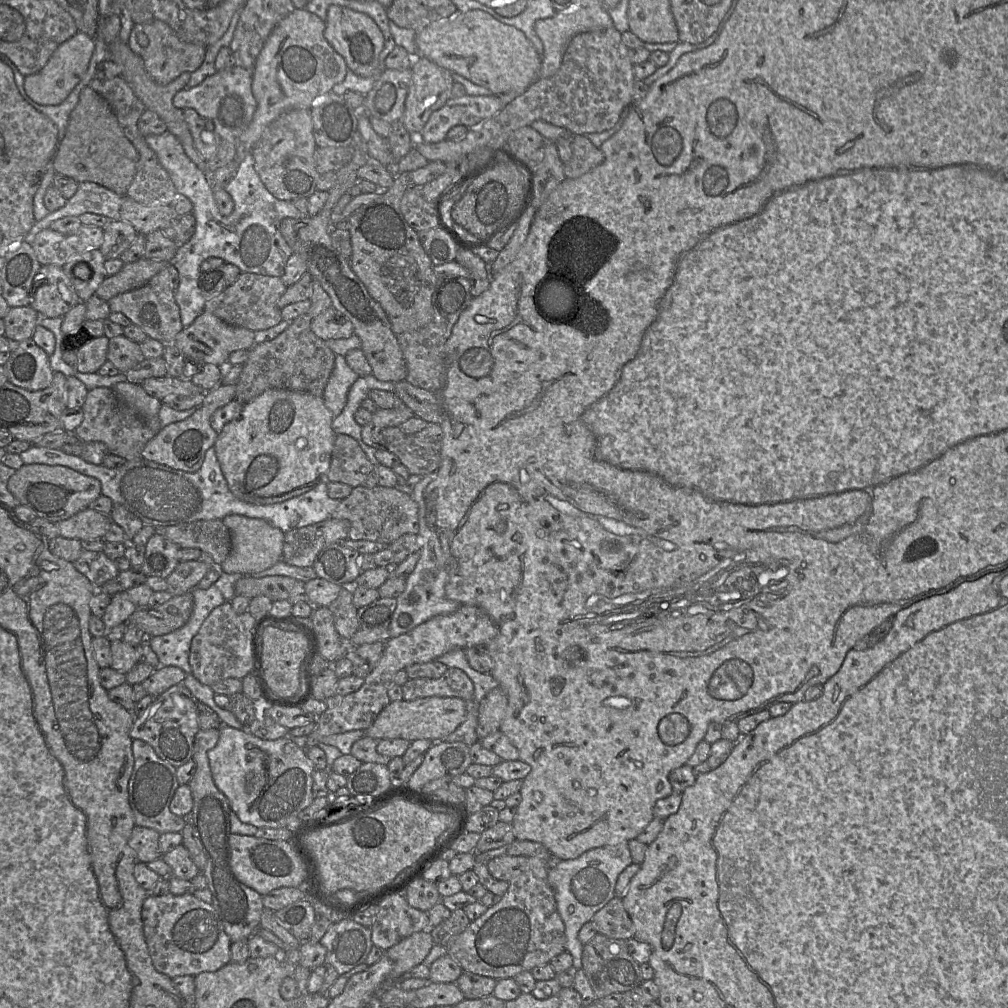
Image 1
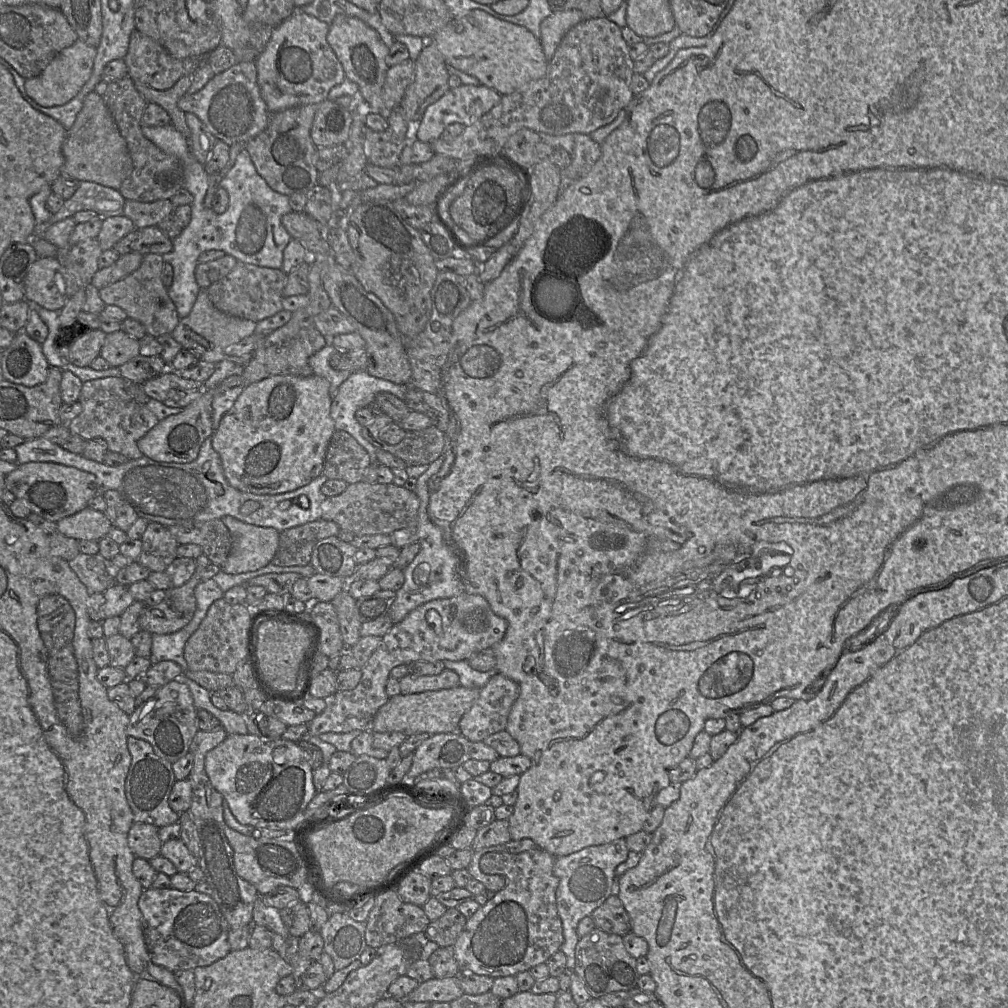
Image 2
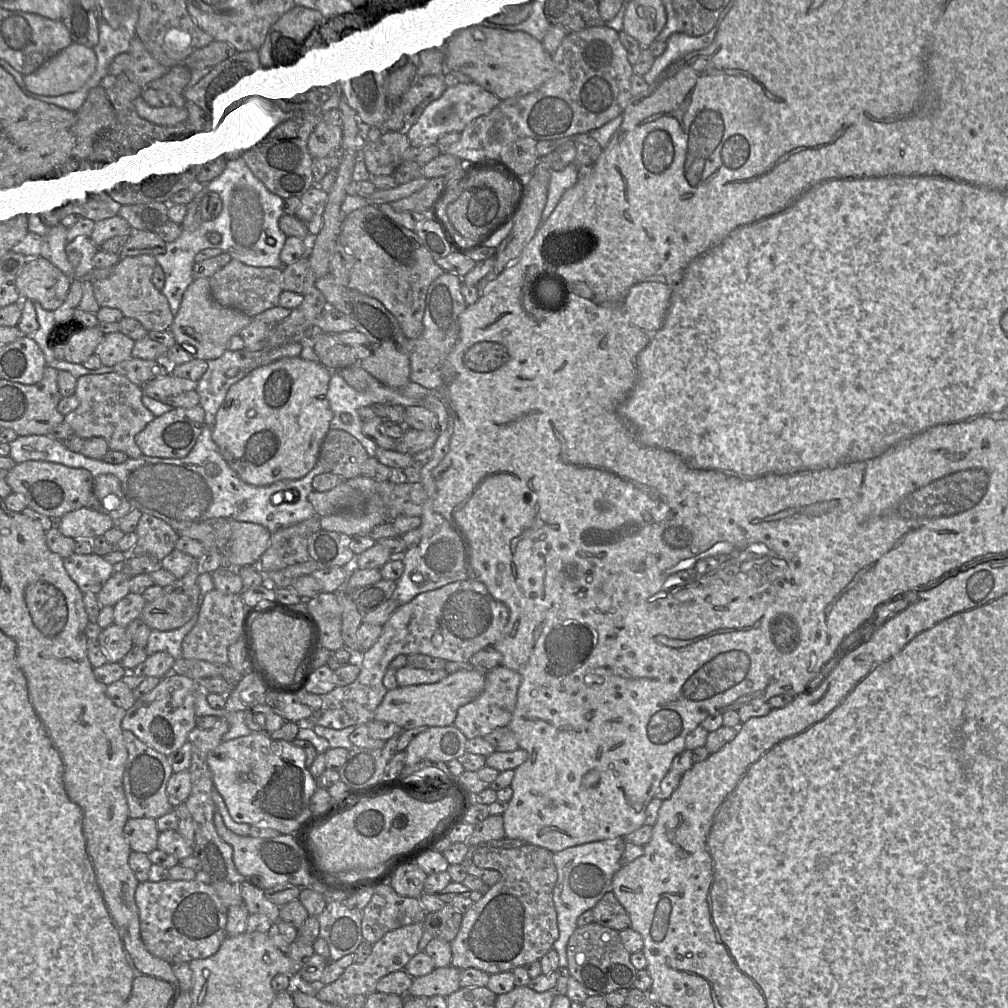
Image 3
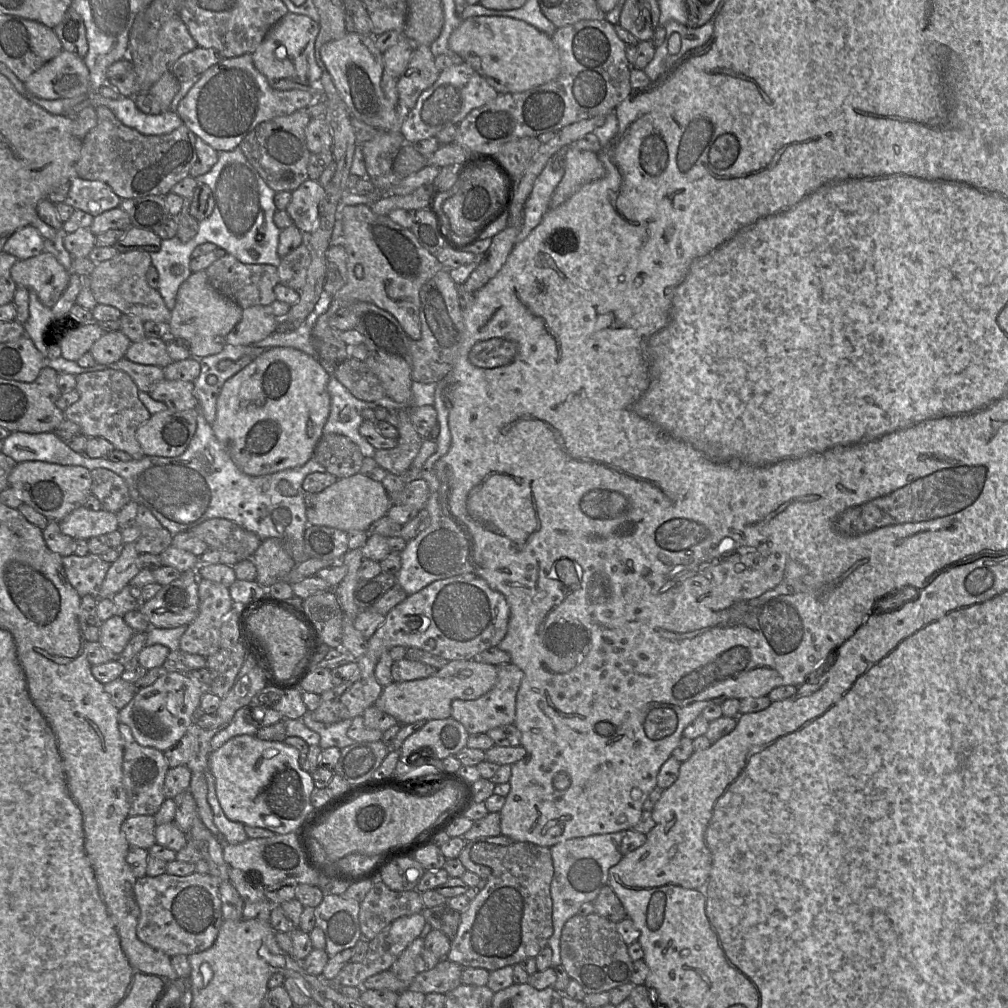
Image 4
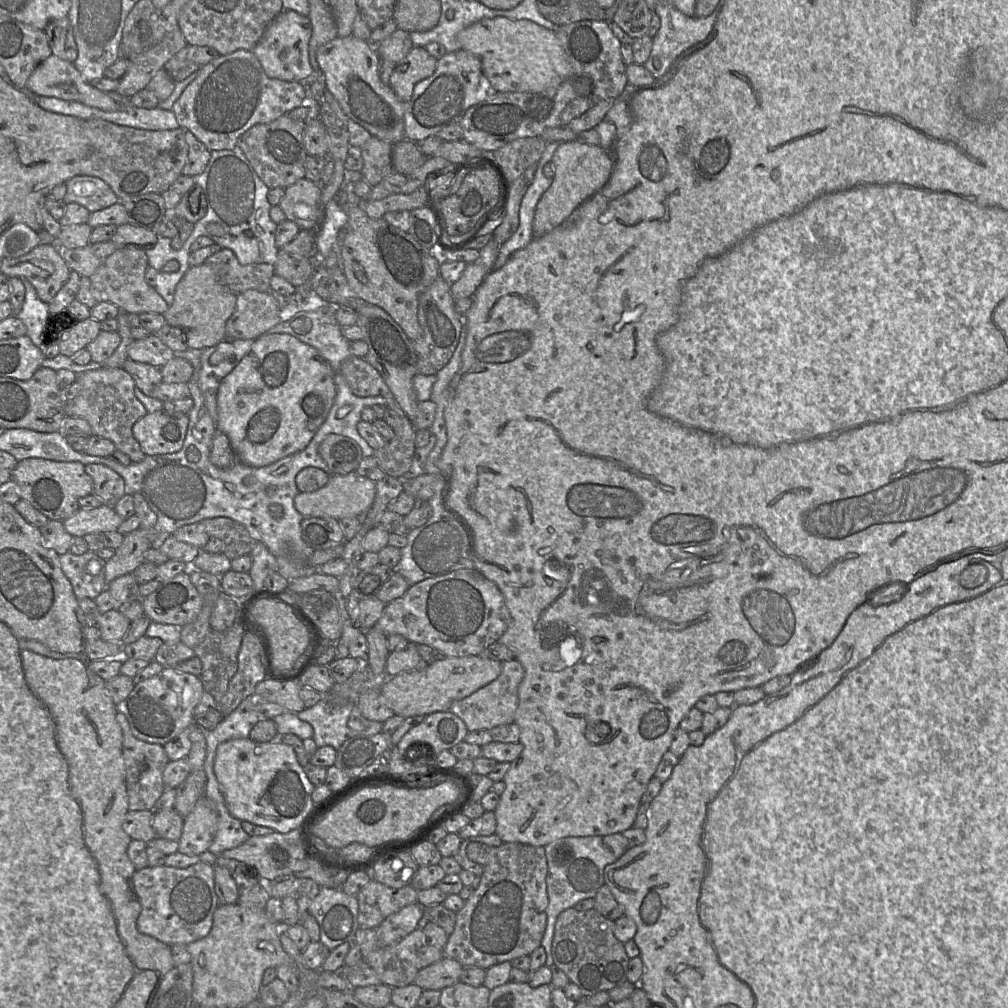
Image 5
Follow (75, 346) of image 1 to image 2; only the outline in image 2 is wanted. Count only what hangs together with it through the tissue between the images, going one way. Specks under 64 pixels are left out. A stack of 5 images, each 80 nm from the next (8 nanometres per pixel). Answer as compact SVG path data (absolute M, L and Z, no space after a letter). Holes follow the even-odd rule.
M100 329L76 335L75 332L72 335L68 333L66 340L69 340L70 363L78 367L90 366L91 362L100 356L105 337L106 333Z

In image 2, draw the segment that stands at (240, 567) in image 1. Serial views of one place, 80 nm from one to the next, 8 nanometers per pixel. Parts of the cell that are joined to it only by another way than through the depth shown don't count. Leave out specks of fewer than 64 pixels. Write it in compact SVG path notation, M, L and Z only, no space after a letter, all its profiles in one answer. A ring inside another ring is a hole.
M232 516L221 518L228 528L232 546L221 569L227 574L252 572L270 564L279 546L280 532L242 522Z

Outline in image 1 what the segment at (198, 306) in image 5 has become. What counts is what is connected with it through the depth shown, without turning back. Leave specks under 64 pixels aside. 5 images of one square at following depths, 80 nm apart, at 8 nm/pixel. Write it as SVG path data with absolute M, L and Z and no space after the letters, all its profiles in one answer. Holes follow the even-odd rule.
M204 310L189 326L184 327L174 338L173 344L185 355L202 363L226 366L229 355L241 349L250 350L254 345L255 332L247 328L232 326L212 313Z

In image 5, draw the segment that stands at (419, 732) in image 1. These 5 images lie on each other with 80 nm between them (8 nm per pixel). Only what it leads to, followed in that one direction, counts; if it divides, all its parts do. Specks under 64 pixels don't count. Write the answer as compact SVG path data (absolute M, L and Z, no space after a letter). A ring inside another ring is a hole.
M481 655L444 657L423 670L400 673L387 677L380 687L383 703L403 718L427 716L449 711L453 702L459 701L495 680L501 673L502 662Z

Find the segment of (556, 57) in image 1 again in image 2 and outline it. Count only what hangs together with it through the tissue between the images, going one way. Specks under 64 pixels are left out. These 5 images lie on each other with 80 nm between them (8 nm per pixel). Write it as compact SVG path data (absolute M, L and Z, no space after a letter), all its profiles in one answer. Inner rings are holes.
M573 9L563 12L554 12L540 24L540 43L547 61L550 61L564 35L575 25L584 21L581 11Z

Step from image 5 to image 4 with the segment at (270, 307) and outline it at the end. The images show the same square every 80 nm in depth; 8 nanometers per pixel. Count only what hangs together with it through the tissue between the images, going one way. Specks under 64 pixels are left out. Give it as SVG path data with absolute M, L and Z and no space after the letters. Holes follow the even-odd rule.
M256 305L243 309L239 323L227 334L226 344L250 345L277 330L278 318L270 312L270 305Z

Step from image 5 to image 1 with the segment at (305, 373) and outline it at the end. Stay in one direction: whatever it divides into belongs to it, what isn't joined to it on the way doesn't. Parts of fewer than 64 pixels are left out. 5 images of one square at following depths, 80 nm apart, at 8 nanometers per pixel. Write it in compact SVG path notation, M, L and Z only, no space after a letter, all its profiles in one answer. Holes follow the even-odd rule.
M269 389L256 397L251 402L243 405L240 416L227 423L222 431L218 433L214 448L220 464L221 471L228 483L230 491L240 500L254 505L269 505L279 503L299 496L323 480L326 480L326 473L331 463L331 454L336 433L332 428L333 414L325 406L324 399L321 396L315 396L305 392L296 392L284 389Z

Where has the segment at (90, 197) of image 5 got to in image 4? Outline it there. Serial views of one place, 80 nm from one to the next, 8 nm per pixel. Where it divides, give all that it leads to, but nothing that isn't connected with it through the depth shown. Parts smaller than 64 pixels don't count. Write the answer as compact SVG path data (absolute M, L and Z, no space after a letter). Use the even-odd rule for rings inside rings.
M76 176L70 180L70 189L64 203L95 217L120 207L121 201L106 183L84 180Z

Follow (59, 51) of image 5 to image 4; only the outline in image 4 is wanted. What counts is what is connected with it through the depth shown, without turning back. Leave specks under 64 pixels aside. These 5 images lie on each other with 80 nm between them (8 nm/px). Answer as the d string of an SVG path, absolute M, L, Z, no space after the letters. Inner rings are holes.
M70 6L63 19L53 28L62 50L83 58L88 51L86 28L82 17Z

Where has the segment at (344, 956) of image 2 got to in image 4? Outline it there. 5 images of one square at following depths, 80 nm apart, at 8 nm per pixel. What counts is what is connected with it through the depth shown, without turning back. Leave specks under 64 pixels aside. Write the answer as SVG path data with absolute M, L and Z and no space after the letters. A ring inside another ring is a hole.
M335 894L324 895L322 902L314 908L316 926L324 933L329 958L354 948L360 940L359 911L359 902Z

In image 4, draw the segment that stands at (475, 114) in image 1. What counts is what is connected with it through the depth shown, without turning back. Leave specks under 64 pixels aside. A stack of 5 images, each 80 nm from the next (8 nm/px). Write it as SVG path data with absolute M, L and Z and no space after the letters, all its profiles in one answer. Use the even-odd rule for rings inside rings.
M452 64L439 73L436 82L424 90L415 106L403 114L401 133L406 143L415 143L436 135L444 128L458 125L473 109L498 96L498 92L469 64Z

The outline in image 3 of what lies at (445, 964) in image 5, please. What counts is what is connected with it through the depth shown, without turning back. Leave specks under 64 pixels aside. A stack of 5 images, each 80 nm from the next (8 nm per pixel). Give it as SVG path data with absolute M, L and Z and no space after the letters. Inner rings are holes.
M452 965L435 968L427 975L413 978L412 985L405 996L447 997L461 988L460 973L461 970Z

